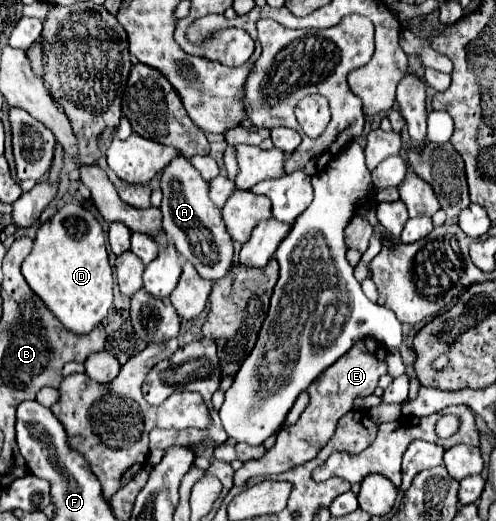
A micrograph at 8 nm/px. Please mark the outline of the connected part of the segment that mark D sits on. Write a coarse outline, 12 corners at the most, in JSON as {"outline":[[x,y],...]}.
{"outline":[[82,203],[40,225],[22,275],[64,327],[112,307],[106,235]]}

